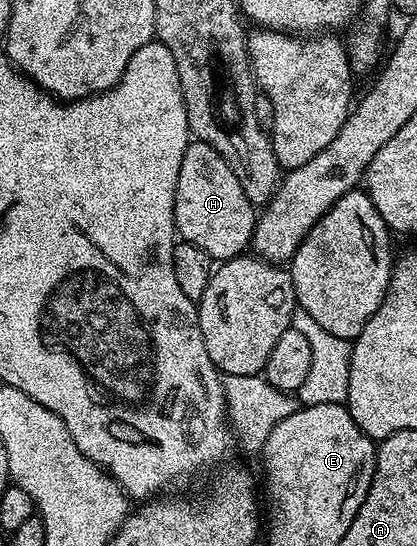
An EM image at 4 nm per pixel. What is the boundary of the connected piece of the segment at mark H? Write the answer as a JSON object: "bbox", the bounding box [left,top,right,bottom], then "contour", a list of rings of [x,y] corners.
{"bbox":[174,140,257,262],"contour":[[[189,140],[186,155],[182,155],[174,199],[179,240],[202,247],[213,262],[229,261],[241,256],[251,246],[257,216],[257,210],[250,199],[246,199],[246,191],[242,191],[242,183],[238,183],[226,159],[222,159],[222,155],[208,141]]]}

